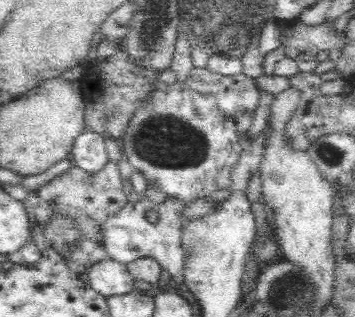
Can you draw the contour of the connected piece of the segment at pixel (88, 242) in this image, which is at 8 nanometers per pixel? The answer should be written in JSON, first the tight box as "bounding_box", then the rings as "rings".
{"bounding_box":[23,160,129,277],"rings":[[[109,160],[98,173],[83,172],[79,167],[71,167],[67,173],[55,176],[36,190],[28,192],[23,203],[27,212],[29,240],[33,242],[31,232],[35,225],[39,225],[45,233],[46,227],[55,219],[71,221],[71,224],[75,224],[77,237],[71,247],[67,247],[63,257],[71,271],[84,277],[93,264],[107,260],[107,252],[103,251],[102,246],[102,225],[129,203],[122,182],[117,163]]]}

